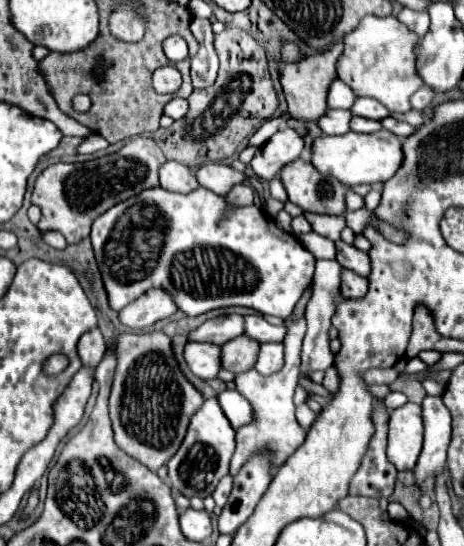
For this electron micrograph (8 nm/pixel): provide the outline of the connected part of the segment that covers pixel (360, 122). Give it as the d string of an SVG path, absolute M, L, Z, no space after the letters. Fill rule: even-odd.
M353 117L351 129L357 133L375 133L381 129L381 123L373 121L373 119L365 119L365 117Z

